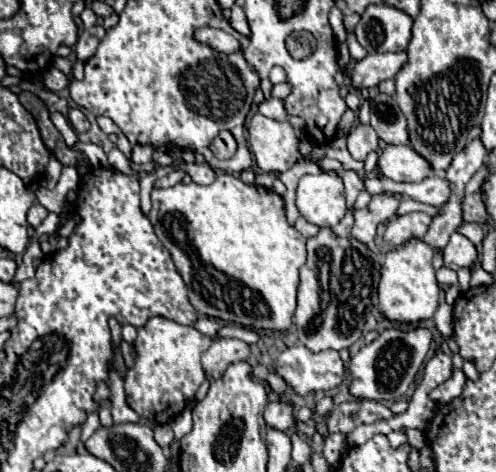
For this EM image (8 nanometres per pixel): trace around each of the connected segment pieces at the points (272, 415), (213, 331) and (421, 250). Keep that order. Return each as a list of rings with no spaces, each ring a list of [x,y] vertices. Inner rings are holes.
[[[272,401],[264,409],[264,421],[272,429],[286,431],[286,429],[290,429],[294,425],[292,407],[286,401]]]
[[[202,315],[198,321],[196,321],[196,325],[194,325],[200,333],[204,333],[204,335],[208,335],[210,339],[220,339],[220,329],[222,329],[222,325],[216,321],[216,319],[210,319],[210,317],[206,317],[206,315]]]
[[[414,239],[384,257],[382,277],[378,285],[378,307],[384,319],[398,323],[418,323],[432,319],[438,307],[438,281],[432,267],[432,257],[434,251],[420,239]]]

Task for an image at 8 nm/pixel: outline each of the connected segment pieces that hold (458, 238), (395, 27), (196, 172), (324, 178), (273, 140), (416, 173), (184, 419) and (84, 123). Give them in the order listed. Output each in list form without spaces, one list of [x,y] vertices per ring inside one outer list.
[[[452,233],[444,249],[444,267],[458,271],[460,267],[472,267],[478,253],[476,247],[460,233]]]
[[[370,5],[356,25],[358,43],[368,53],[404,51],[412,37],[414,19],[390,5]]]
[[[180,163],[180,167],[184,167],[188,171],[188,175],[192,177],[194,183],[200,185],[210,185],[216,181],[216,171],[210,165],[200,165],[200,163]]]
[[[334,171],[304,175],[296,195],[300,215],[318,227],[334,227],[346,215],[344,185]]]
[[[254,113],[248,125],[250,151],[256,165],[266,173],[284,173],[298,161],[298,137],[286,121]]]
[[[386,145],[378,157],[378,171],[392,181],[406,183],[416,183],[432,173],[428,161],[408,145]]]
[[[190,409],[182,411],[180,415],[176,415],[176,419],[170,421],[170,427],[174,431],[174,439],[180,441],[190,429],[192,429],[192,415],[190,415]]]
[[[70,109],[68,119],[70,119],[70,125],[74,127],[74,131],[76,131],[78,135],[80,135],[80,133],[86,133],[86,131],[90,129],[90,123],[88,123],[86,115],[84,115],[80,109]]]

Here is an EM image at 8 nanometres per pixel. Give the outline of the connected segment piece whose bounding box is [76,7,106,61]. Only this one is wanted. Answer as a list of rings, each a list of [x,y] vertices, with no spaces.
[[[86,7],[80,17],[82,17],[82,23],[84,23],[84,29],[82,29],[82,35],[76,43],[76,57],[80,61],[86,61],[96,51],[96,47],[98,47],[100,39],[104,37],[106,29],[96,23],[96,15],[90,7]]]

